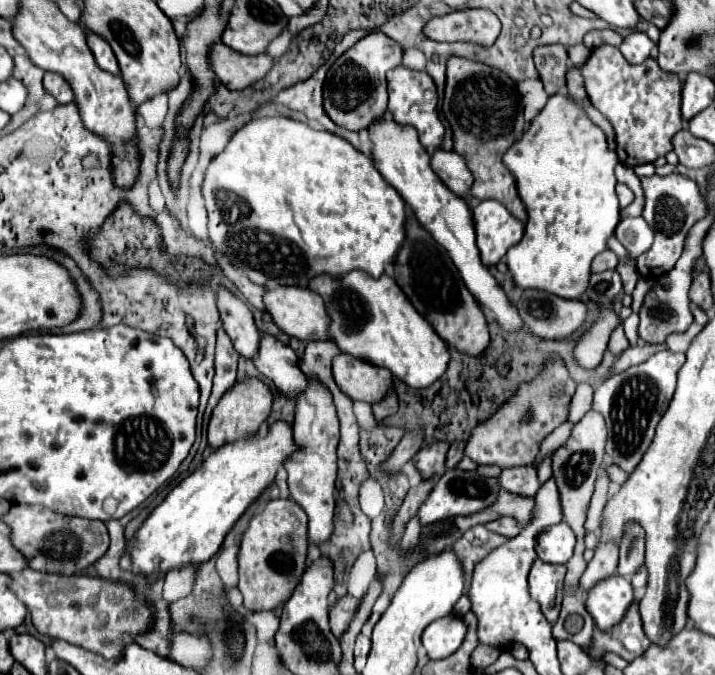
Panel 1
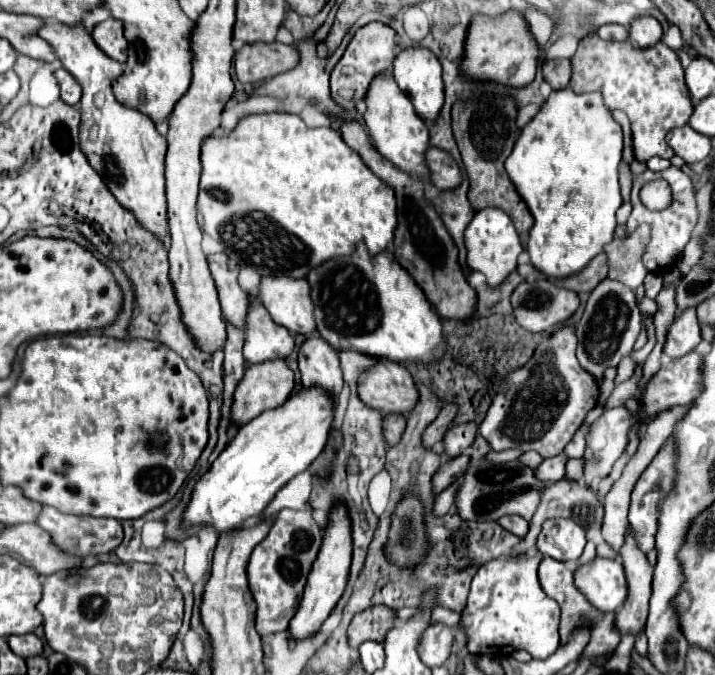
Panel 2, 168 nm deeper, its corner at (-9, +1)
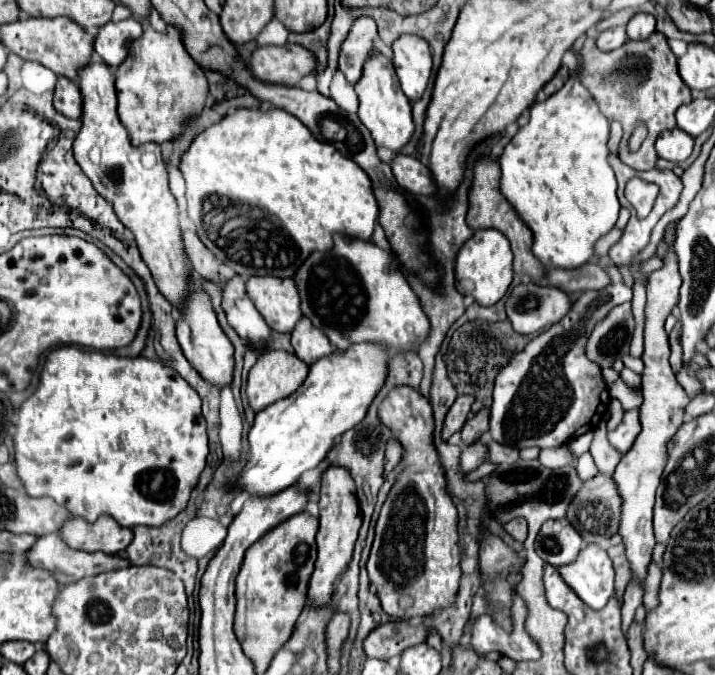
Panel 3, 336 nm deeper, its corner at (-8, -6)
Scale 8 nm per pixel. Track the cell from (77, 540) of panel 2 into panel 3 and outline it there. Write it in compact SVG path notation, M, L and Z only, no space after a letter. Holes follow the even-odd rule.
M71 517L59 531L61 539L81 551L103 551L109 555L125 551L133 539L133 531L117 525L111 517L99 517L95 523L85 523L81 517Z

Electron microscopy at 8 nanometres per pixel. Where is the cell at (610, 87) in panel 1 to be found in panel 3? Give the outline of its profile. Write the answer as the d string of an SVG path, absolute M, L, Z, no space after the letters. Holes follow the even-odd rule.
M653 33L647 41L631 41L627 39L625 45L613 51L599 51L595 41L587 37L581 45L583 55L583 73L581 83L587 85L587 89L593 93L595 101L599 103L601 113L605 113L607 119L619 121L623 125L623 139L619 145L619 159L639 171L647 171L655 167L657 151L655 151L655 139L665 129L675 129L675 111L681 105L687 105L691 101L689 87L681 81L679 69L677 69L677 57L667 45L667 39L663 33ZM637 123L645 123L647 137L641 143L637 151L629 149L629 139L637 127Z

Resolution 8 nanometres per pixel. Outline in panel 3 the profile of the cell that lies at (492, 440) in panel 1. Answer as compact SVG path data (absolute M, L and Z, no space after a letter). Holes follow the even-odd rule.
M605 265L605 271L611 279L607 287L583 293L573 303L569 315L537 335L499 371L489 421L489 435L493 441L513 449L561 447L571 439L593 431L603 419L611 397L601 377L601 369L585 357L585 341L589 329L593 329L613 305L633 299L633 289L625 285L619 267Z

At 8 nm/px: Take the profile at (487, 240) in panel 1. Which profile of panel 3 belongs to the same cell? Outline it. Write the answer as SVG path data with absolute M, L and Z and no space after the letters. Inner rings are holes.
M481 229L475 231L469 241L461 247L455 261L455 279L457 291L463 295L475 297L481 305L497 303L509 289L513 281L513 255L507 237L497 229Z

